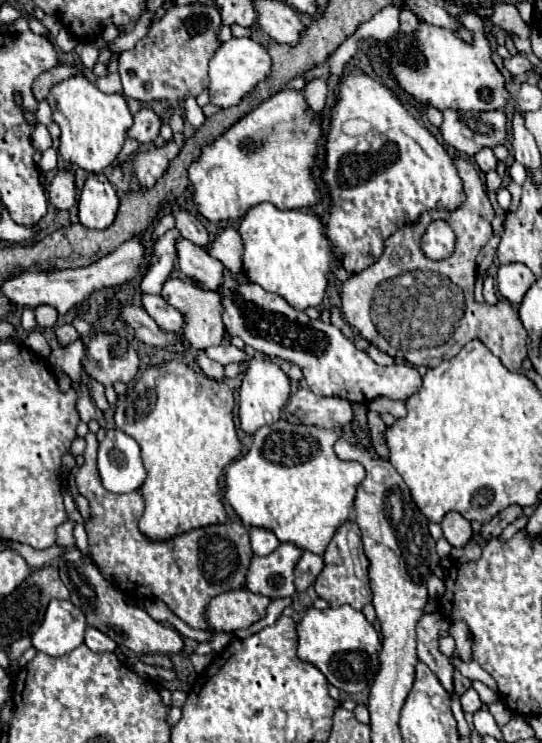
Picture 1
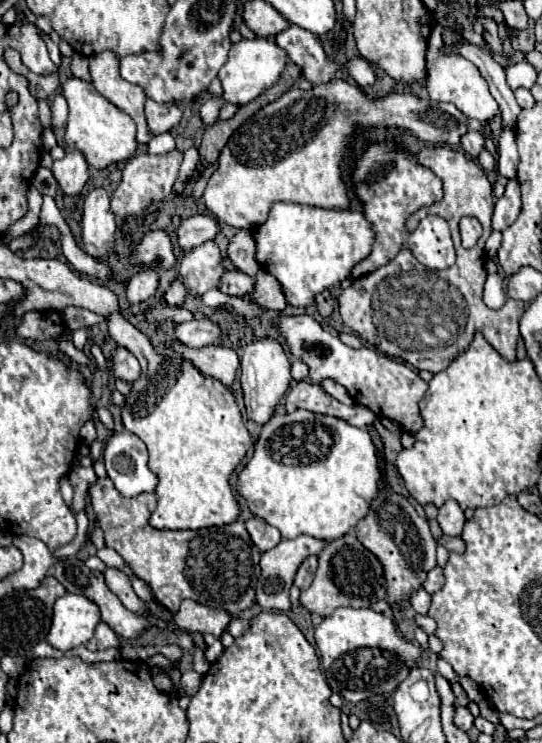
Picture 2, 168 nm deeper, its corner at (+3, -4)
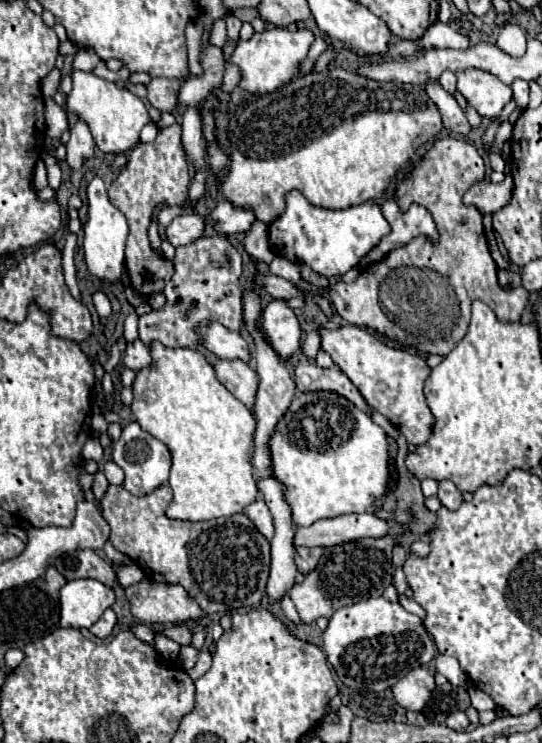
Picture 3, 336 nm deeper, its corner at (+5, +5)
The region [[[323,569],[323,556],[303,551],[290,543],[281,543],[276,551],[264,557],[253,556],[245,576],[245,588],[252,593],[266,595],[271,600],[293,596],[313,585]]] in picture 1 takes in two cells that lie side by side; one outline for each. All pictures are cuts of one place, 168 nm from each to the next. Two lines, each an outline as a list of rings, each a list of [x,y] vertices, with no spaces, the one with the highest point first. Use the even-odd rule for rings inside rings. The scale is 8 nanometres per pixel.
[[[281,543],[276,551],[264,557],[253,556],[245,576],[245,588],[266,595],[271,600],[295,594],[294,569],[302,549]]]
[[[303,551],[294,569],[295,592],[302,592],[313,585],[322,569],[323,556],[316,555],[311,551]]]

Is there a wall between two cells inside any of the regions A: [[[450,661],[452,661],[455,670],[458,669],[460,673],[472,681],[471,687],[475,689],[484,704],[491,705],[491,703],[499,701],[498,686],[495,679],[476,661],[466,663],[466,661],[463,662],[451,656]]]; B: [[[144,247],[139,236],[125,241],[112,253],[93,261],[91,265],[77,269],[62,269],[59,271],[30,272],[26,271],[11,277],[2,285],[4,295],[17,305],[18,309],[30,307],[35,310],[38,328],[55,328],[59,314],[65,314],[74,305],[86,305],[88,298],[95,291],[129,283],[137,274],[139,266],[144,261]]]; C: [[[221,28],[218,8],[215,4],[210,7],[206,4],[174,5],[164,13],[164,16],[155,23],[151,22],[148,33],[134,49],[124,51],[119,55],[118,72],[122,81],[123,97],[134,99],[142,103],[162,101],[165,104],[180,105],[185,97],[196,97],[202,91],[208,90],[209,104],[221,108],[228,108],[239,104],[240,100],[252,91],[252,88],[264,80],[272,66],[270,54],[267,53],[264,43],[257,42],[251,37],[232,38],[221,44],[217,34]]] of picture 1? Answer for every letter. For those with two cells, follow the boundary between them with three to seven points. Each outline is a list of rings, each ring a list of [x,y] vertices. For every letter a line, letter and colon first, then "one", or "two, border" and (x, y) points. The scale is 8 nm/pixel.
A: two, border (472, 682), (477, 679), (480, 680), (497, 694)
B: two, border (34, 309), (39, 305), (48, 305), (58, 314)
C: two, border (220, 43), (209, 58), (207, 89)

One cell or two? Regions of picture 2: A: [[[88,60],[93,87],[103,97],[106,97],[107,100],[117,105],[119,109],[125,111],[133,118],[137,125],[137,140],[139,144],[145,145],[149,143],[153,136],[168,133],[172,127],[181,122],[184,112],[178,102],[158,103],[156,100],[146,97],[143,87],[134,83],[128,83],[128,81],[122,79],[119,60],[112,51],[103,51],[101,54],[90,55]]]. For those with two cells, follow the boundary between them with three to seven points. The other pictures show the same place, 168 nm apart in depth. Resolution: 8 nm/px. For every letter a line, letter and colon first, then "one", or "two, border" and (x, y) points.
A: two, border (146, 97), (143, 103), (143, 112), (149, 131), (154, 135)

